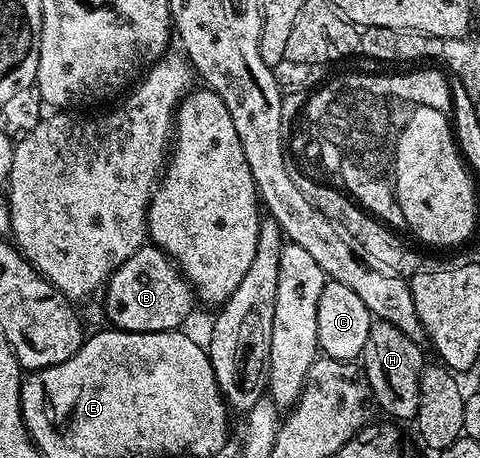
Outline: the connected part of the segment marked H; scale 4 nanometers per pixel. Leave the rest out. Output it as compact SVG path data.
M375 320L368 331L368 343L364 343L360 368L370 384L375 406L381 412L383 409L390 416L387 418L395 422L413 422L417 418L420 407L420 375L424 368L422 348L419 342L408 339L400 327L392 327L392 323L387 321Z

